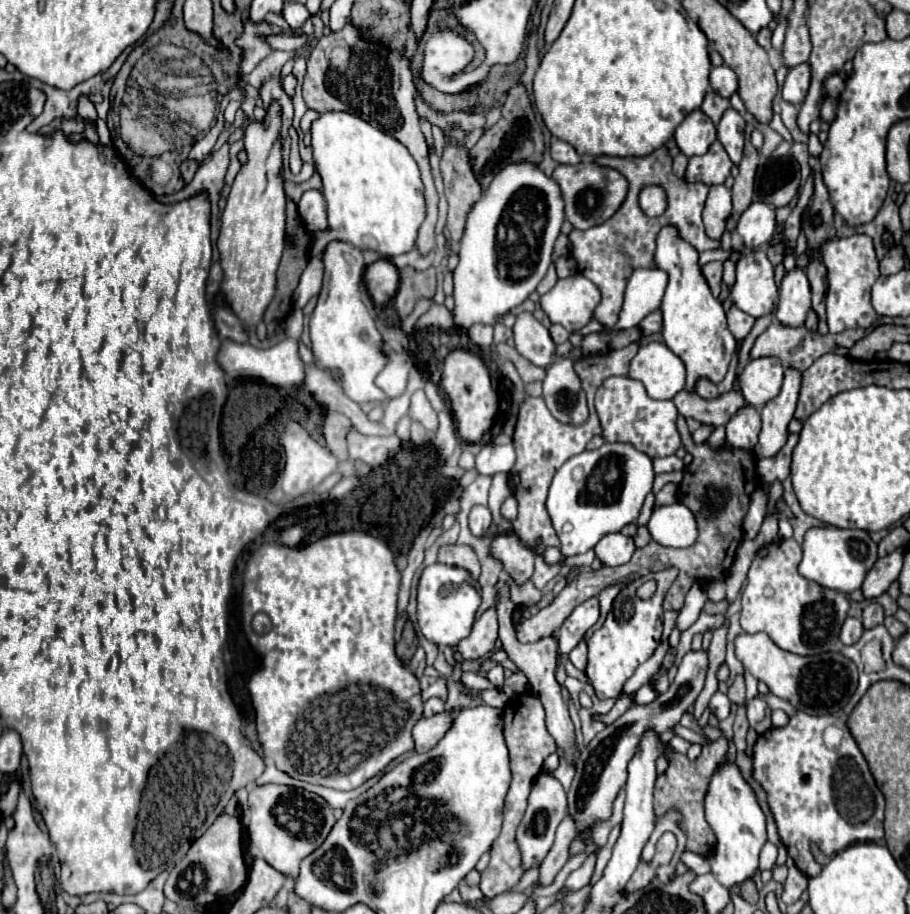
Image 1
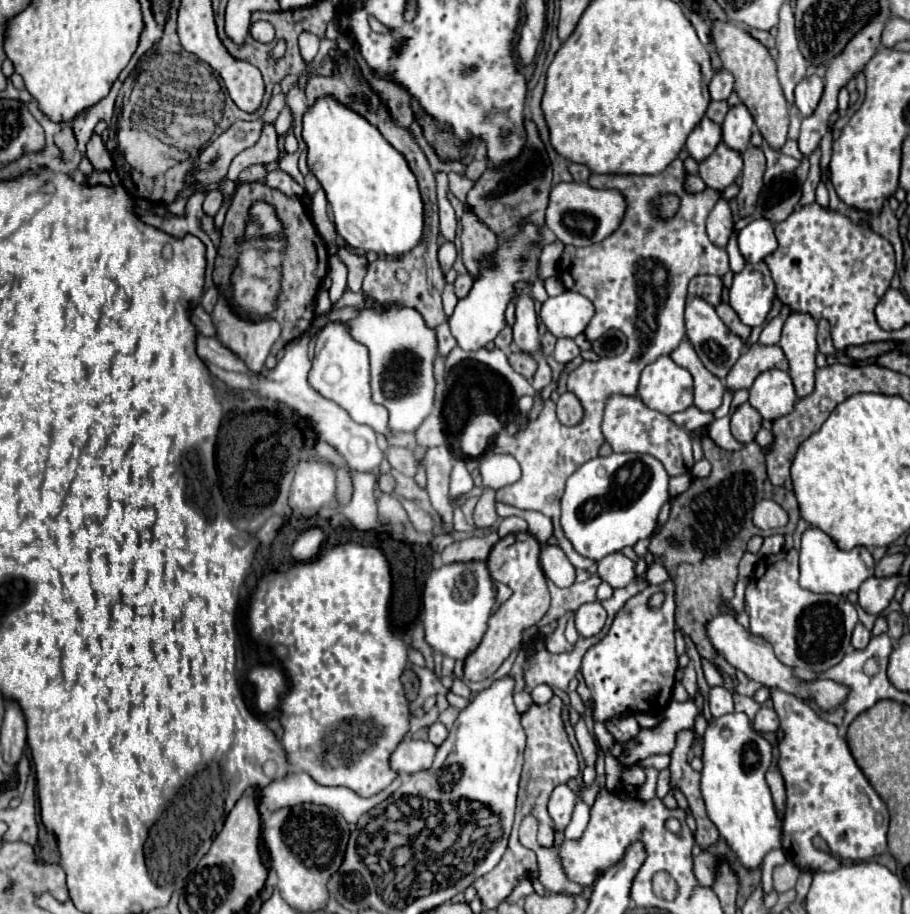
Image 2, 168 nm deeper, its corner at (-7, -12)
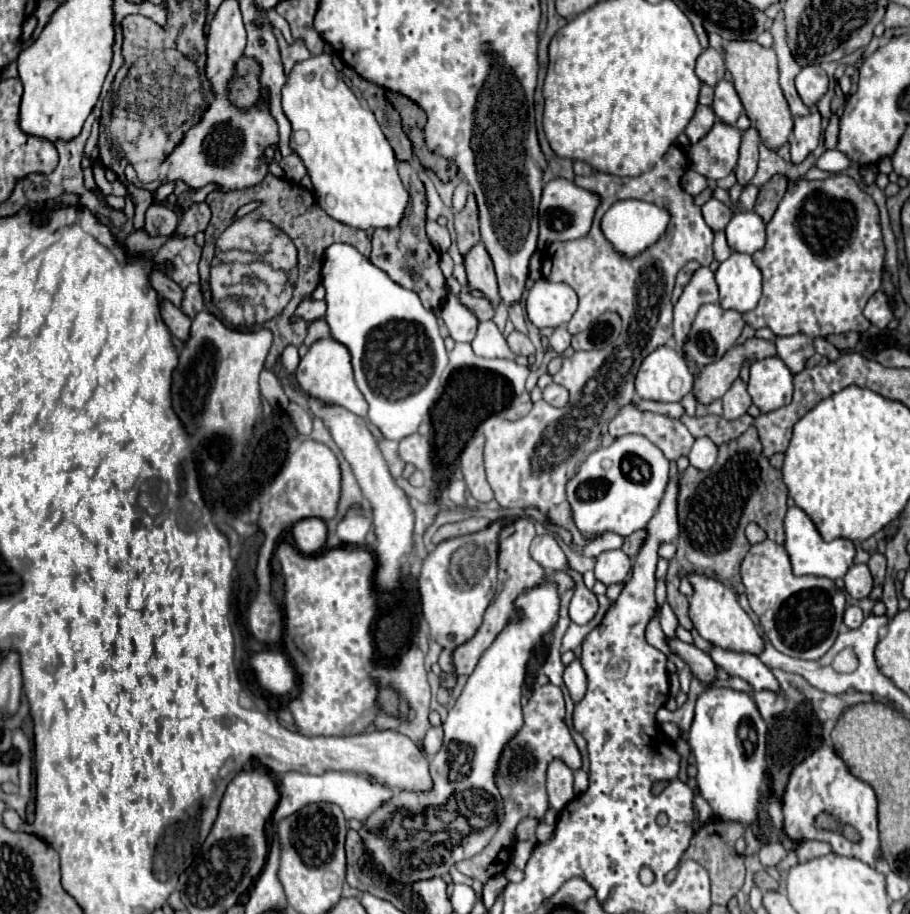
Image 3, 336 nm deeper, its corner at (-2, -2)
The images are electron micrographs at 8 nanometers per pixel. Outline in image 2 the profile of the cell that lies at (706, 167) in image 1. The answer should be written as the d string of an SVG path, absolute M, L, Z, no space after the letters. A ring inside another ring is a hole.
M724 142L718 144L718 148L700 162L700 176L706 182L708 188L714 188L722 192L726 186L730 186L738 174L742 172L742 154L728 148Z

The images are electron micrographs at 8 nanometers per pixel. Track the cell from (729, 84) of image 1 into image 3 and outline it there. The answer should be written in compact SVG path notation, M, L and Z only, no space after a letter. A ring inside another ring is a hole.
M713 48L703 50L703 54L697 58L695 74L699 76L699 80L701 80L703 84L717 86L717 82L719 82L719 80L723 78L723 74L725 74L723 56L721 56L717 50L713 50Z

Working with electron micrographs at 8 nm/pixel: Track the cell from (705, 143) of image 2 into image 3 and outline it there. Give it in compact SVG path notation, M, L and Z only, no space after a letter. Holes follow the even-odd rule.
M697 106L695 116L685 128L685 134L691 140L691 144L697 144L713 128L713 124L715 124L715 112L711 110L711 106Z

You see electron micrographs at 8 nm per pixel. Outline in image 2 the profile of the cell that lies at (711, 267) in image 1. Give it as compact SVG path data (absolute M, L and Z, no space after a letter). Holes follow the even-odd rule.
M694 276L690 280L690 286L688 286L688 294L690 296L698 296L702 300L706 300L708 304L716 306L720 304L720 278L718 276Z

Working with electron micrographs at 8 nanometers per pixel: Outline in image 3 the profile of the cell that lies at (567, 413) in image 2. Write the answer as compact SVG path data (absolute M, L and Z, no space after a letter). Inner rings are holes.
M551 384L543 390L543 400L549 402L551 406L557 406L557 408L563 408L567 402L569 402L569 392L559 386L559 384Z

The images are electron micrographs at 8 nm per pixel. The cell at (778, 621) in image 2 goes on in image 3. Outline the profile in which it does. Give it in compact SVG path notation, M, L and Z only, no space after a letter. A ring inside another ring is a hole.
M763 540L751 546L741 562L741 580L749 606L757 614L769 642L783 654L803 660L819 660L837 640L843 628L845 594L829 578L793 576L789 554L781 544Z

